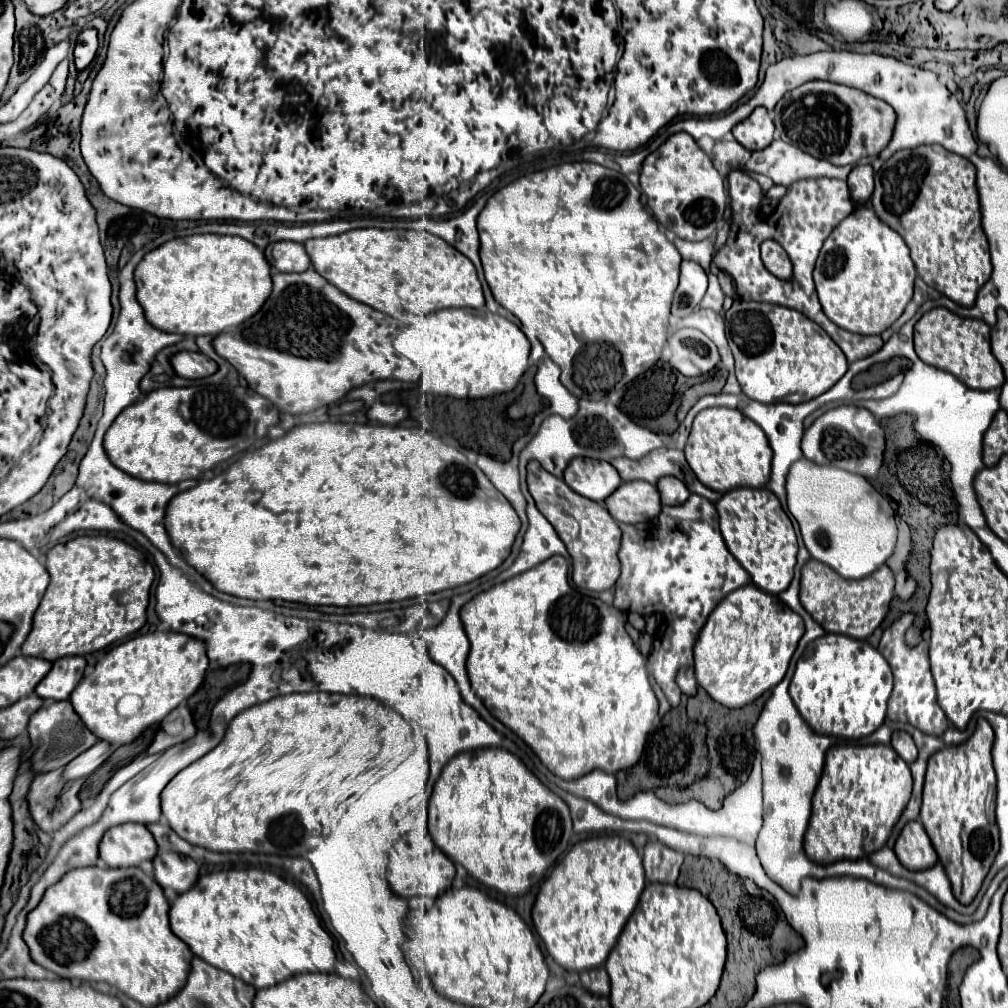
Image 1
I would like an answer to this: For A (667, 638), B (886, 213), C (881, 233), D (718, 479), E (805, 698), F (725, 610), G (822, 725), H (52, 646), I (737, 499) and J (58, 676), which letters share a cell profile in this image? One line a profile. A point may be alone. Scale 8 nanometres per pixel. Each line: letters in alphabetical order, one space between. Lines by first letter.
A
B
C
D
E G
F
H
I
J

